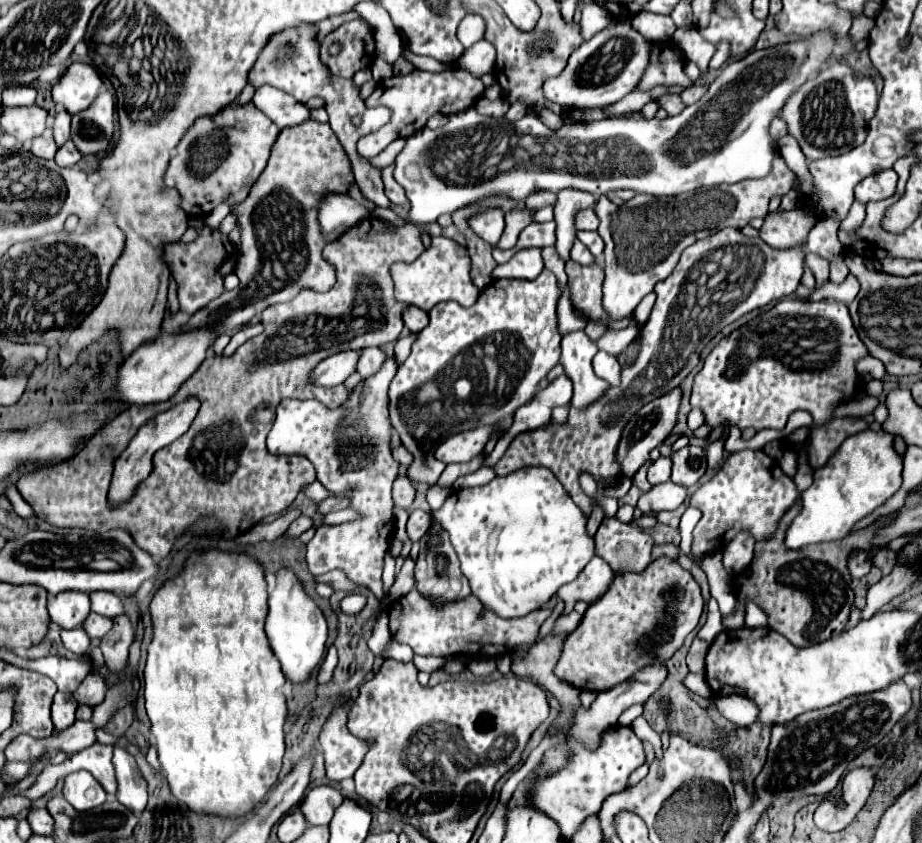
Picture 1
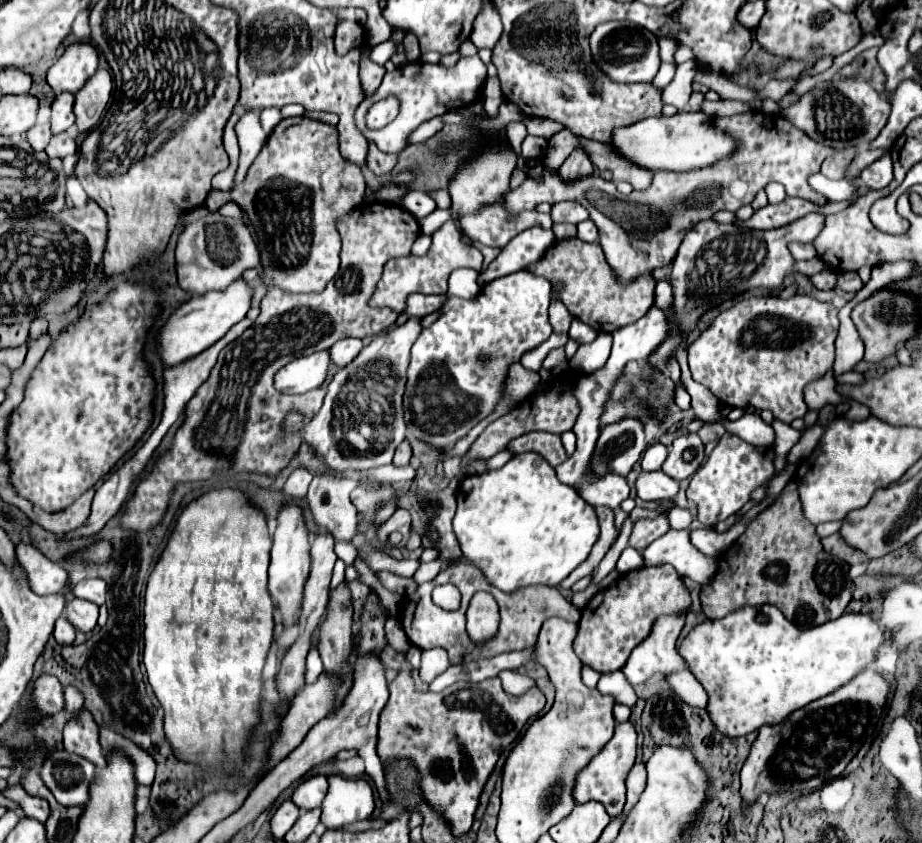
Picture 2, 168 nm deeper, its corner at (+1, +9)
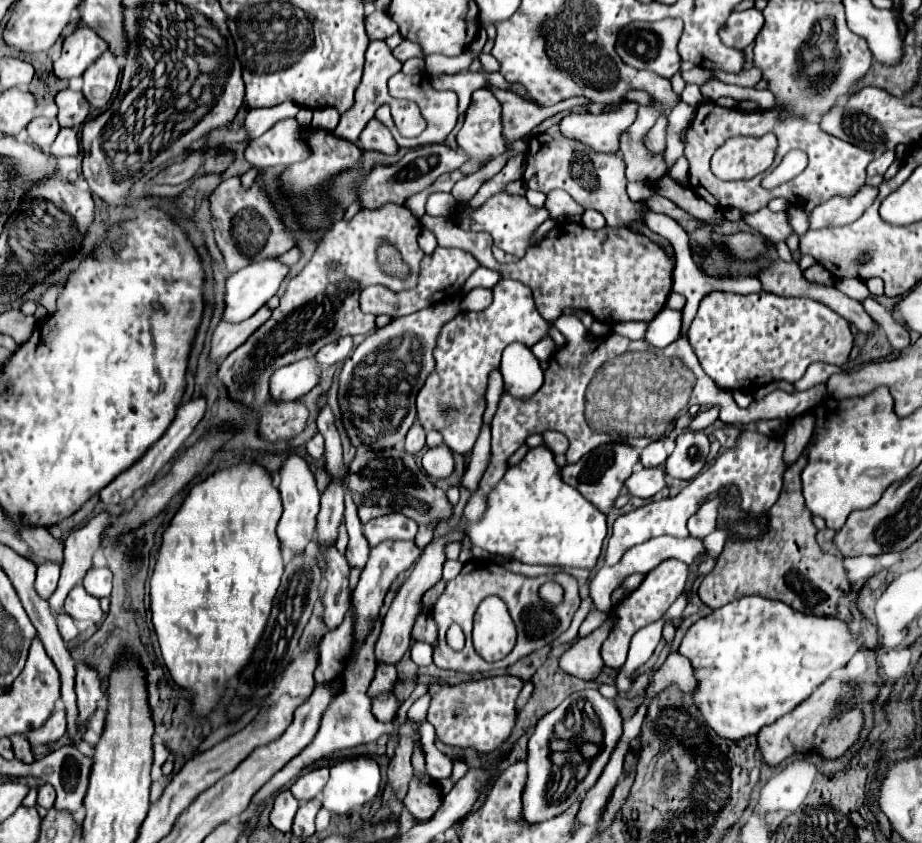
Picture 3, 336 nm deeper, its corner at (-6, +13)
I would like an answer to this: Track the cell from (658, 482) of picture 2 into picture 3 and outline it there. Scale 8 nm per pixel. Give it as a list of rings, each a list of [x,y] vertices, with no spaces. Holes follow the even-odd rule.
[[[663,466],[639,468],[625,480],[625,490],[637,498],[651,498],[665,488]]]

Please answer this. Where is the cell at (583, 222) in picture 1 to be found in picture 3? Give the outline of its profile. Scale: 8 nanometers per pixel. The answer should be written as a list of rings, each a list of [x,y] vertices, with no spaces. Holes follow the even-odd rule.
[[[551,190],[547,194],[545,208],[549,210],[551,218],[559,218],[559,216],[567,218],[567,216],[573,216],[573,214],[583,214],[583,208],[563,190]]]

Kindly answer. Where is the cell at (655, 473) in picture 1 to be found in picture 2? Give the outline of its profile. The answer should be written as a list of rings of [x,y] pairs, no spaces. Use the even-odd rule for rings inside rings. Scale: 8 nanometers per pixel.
[[[656,442],[656,444],[648,446],[648,450],[644,452],[642,462],[640,462],[642,470],[644,472],[656,472],[656,470],[660,470],[662,464],[664,464],[664,460],[666,460],[666,456],[668,456],[668,448],[664,444]]]

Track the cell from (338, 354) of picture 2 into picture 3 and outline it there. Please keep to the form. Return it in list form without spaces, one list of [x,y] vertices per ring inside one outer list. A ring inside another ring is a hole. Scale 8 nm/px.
[[[339,338],[337,342],[331,342],[327,346],[323,346],[317,354],[315,360],[319,366],[331,366],[331,364],[341,364],[347,354],[353,348],[353,340],[351,338]]]

